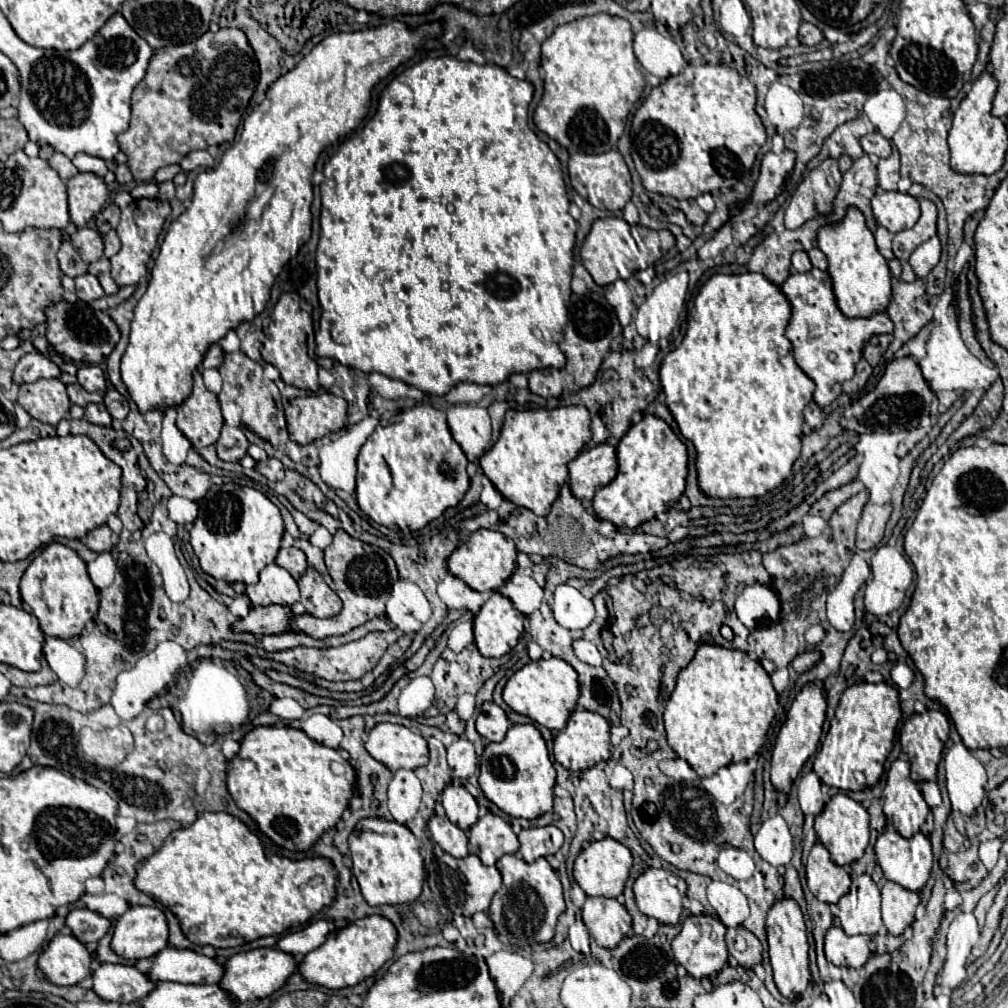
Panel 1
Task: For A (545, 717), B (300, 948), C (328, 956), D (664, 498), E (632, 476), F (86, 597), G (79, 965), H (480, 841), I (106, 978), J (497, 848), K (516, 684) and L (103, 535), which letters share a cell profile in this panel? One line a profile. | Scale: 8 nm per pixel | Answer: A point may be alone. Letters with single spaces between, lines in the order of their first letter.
A K
B
C
D E
F
G
H J
I
L

